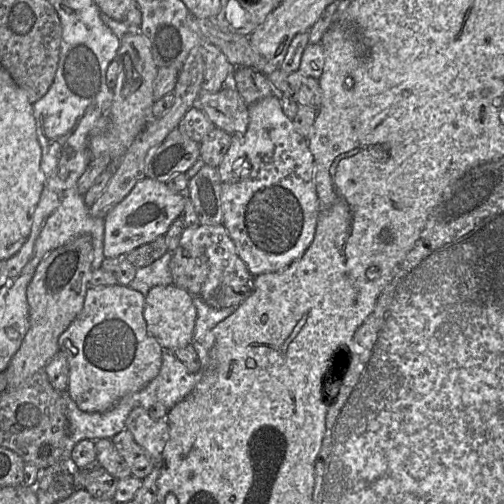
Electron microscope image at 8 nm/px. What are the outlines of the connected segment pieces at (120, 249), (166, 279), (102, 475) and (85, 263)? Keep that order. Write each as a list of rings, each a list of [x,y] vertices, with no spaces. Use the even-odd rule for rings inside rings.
[[[149,177],[139,180],[132,190],[104,217],[103,254],[106,258],[125,257],[131,250],[165,235],[184,208],[185,194],[174,192],[166,182]]]
[[[167,251],[151,264],[136,268],[135,277],[129,287],[146,296],[154,286],[171,285],[173,279],[169,268],[170,259],[171,251]]]
[[[97,465],[74,469],[73,478],[75,490],[84,489],[100,500],[113,499],[119,480]]]
[[[76,237],[49,252],[39,263],[27,290],[29,328],[18,351],[11,358],[5,374],[7,390],[18,387],[34,373],[42,370],[59,351],[59,336],[81,312],[92,273],[91,237]]]

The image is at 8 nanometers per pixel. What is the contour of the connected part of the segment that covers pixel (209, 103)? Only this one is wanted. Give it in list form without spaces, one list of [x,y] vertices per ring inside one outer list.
[[[232,74],[219,91],[201,91],[195,106],[203,110],[216,127],[230,134],[244,133],[248,127],[248,105],[238,93]]]

